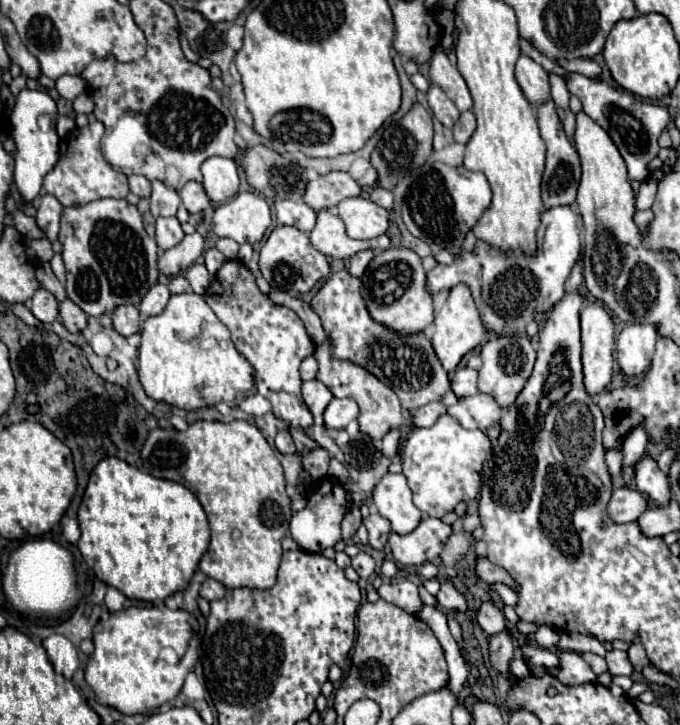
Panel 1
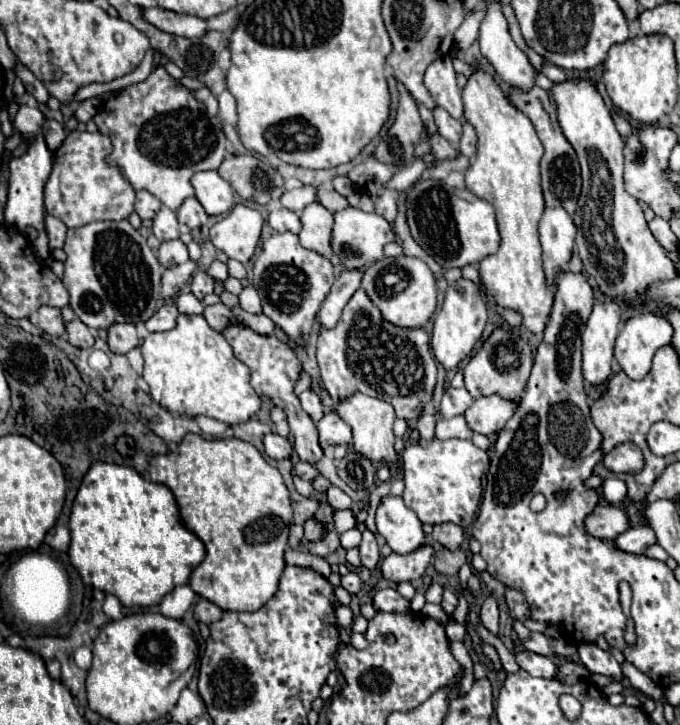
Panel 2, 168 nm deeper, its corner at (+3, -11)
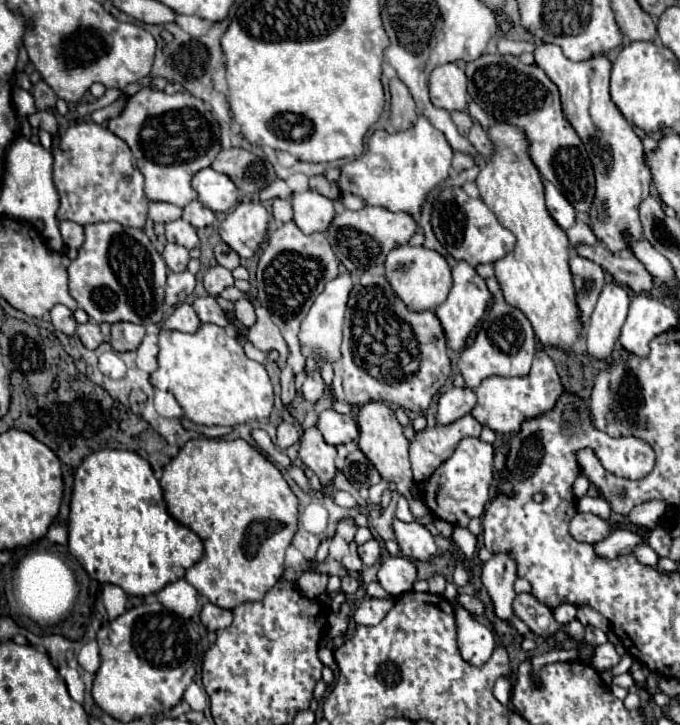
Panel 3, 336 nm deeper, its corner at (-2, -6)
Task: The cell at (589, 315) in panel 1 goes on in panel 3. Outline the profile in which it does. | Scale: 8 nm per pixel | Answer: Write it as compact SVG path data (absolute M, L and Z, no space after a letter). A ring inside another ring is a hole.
M614 282L604 286L596 302L596 308L590 316L590 322L584 328L584 336L588 342L588 356L596 360L606 360L612 354L614 344L620 336L620 328L628 314L628 304L630 296L622 286Z

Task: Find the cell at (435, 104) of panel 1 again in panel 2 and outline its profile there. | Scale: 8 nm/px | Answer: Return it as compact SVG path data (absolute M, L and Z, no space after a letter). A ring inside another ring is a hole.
M437 107L437 109L433 111L433 115L435 115L435 123L437 123L439 133L441 133L447 141L451 141L453 147L457 147L459 137L461 137L461 121L459 121L459 119L453 119L443 107Z

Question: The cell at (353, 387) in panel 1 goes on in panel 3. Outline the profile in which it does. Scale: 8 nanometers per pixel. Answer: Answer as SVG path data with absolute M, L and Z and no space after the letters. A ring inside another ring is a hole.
M366 402L358 408L358 428L360 428L360 442L358 442L360 450L366 454L366 458L370 458L370 462L374 462L374 466L382 474L382 478L394 482L396 490L408 498L410 512L414 514L414 518L420 524L432 528L434 518L430 516L430 510L426 510L426 506L422 506L422 502L414 502L414 498L410 498L412 470L410 470L410 460L408 460L408 440L402 432L402 426L398 424L394 412L384 402Z

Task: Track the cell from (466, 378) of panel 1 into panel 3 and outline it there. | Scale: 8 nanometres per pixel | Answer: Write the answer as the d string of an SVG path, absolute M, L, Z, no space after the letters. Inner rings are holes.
M450 388L438 400L436 420L440 424L450 424L460 416L468 414L476 406L476 394L470 388Z

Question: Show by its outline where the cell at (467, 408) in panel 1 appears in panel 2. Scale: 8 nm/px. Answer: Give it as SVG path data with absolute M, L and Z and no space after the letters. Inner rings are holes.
M487 395L475 399L475 403L465 411L465 419L475 433L491 435L505 427L515 409L517 405L511 399L501 399L501 395Z

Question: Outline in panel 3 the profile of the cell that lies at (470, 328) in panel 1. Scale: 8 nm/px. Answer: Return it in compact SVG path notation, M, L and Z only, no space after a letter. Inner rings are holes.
M458 262L458 264L454 266L454 270L452 270L452 280L454 280L454 284L452 284L452 290L450 290L446 302L440 304L434 312L436 312L442 328L444 328L448 348L450 348L452 352L460 352L460 350L464 348L466 338L470 336L470 332L476 328L476 324L480 322L480 318L486 314L486 308L488 308L492 296L490 296L488 288L486 288L484 278L480 278L480 276L474 272L474 268L472 268L470 264L466 264L466 262Z

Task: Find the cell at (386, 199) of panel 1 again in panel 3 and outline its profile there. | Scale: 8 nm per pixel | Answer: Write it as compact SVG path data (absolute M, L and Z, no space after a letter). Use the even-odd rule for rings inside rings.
M342 192L340 200L342 200L344 208L350 208L350 210L362 210L362 208L366 206L366 204L364 204L364 200L362 200L360 196L352 194L352 192Z

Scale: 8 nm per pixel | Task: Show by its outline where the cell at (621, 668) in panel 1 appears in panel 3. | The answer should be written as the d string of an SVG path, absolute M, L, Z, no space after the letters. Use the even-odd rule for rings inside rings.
M606 642L606 644L602 644L602 646L596 646L596 650L594 650L594 654L592 654L592 660L590 660L590 666L594 666L598 672L608 672L608 670L612 670L618 662L620 662L620 656L616 654L614 644Z

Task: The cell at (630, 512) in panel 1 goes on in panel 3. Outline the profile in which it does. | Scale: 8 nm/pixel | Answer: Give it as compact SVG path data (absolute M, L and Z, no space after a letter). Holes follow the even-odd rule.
M576 514L570 522L570 534L578 540L578 542L590 542L596 544L604 538L610 536L610 532L614 530L614 526L610 524L610 520L604 520L596 514Z

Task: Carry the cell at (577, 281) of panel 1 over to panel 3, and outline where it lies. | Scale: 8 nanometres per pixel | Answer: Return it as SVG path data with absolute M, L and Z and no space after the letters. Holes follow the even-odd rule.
M576 220L576 224L566 232L568 234L568 242L570 242L570 250L574 250L578 244L586 244L586 246L594 246L596 238L590 230L590 226L584 220Z

